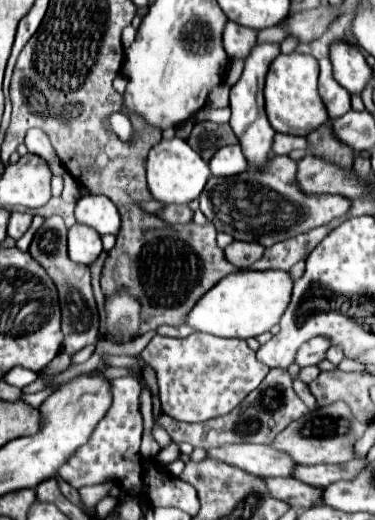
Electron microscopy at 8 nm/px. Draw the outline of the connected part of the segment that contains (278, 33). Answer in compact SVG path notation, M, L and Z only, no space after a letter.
M279 23L273 29L259 31L259 35L257 35L259 41L273 41L273 43L281 43L285 37L287 37L287 29L283 29L283 23Z

